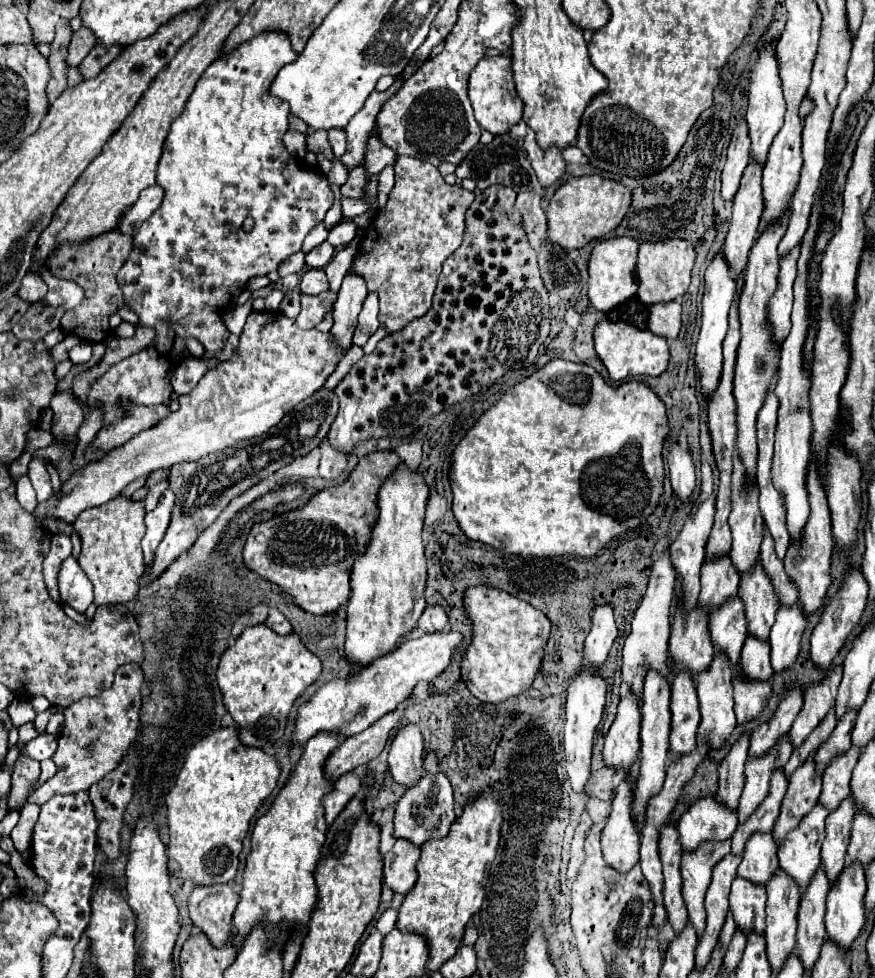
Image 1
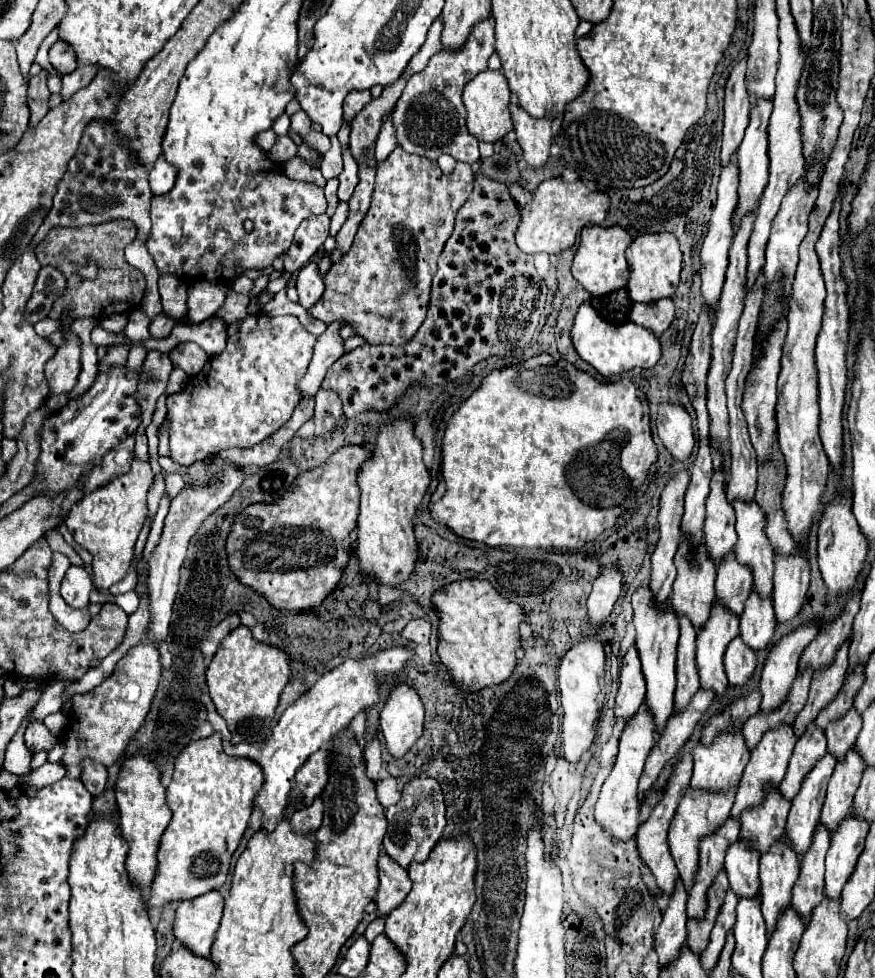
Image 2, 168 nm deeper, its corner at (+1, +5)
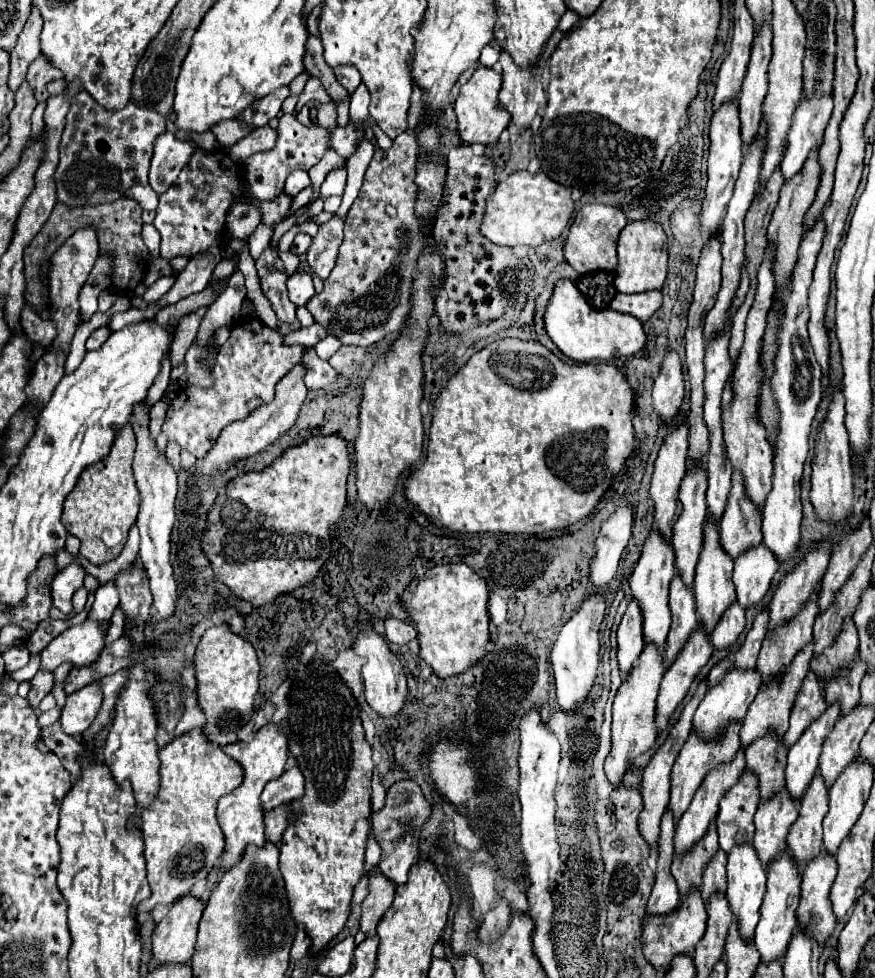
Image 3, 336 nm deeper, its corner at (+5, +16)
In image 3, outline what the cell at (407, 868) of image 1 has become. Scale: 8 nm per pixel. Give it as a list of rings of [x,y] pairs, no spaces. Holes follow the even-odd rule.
[[[379,872],[369,878],[369,894],[361,904],[361,930],[367,938],[377,934],[377,924],[385,910],[391,906],[393,894],[395,892],[391,892],[391,884],[387,884]]]

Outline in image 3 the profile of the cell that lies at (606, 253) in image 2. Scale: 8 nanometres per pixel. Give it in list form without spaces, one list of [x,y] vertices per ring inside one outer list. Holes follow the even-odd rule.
[[[585,204],[577,212],[569,228],[569,236],[563,246],[565,260],[579,274],[587,274],[595,270],[615,270],[617,268],[617,238],[621,230],[625,228],[625,224],[627,224],[627,218],[619,208],[605,206],[605,204]]]

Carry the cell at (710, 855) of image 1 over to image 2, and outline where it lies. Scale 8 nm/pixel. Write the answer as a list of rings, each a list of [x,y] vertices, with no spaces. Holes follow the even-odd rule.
[[[685,791],[681,803],[679,803],[679,809],[677,809],[677,815],[671,823],[671,829],[669,829],[669,847],[671,847],[671,855],[675,859],[675,865],[679,869],[679,875],[681,875],[681,881],[685,885],[687,891],[691,891],[693,883],[695,883],[695,875],[699,871],[699,843],[713,835],[719,827],[723,827],[723,823],[727,821],[729,813],[731,813],[731,807],[733,807],[733,797],[735,791],[731,791],[731,795],[711,795],[707,791]]]

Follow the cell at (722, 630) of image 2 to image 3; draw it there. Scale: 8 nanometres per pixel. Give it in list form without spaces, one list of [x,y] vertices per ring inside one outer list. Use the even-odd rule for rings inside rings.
[[[709,518],[705,522],[703,550],[701,550],[695,580],[693,580],[693,590],[695,590],[695,600],[697,600],[697,614],[699,614],[707,634],[711,634],[711,628],[715,626],[715,622],[719,622],[719,616],[727,610],[727,606],[735,602],[735,588],[733,588],[731,572],[733,572],[733,558],[719,544],[719,526]]]

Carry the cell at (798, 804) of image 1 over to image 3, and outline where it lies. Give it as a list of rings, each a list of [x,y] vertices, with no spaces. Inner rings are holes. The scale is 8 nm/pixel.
[[[809,670],[799,688],[799,696],[795,698],[795,704],[791,708],[789,730],[783,736],[785,744],[787,746],[795,744],[795,738],[799,738],[803,734],[803,728],[807,728],[807,724],[811,724],[811,720],[819,718],[825,708],[827,708],[827,702],[825,702],[825,694],[823,694],[823,684],[821,684],[819,676],[813,670]]]

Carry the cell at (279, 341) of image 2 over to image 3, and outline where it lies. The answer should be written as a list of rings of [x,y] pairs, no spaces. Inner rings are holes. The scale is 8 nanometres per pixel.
[[[257,316],[237,320],[231,328],[229,340],[219,348],[215,364],[215,388],[183,388],[171,402],[163,432],[169,440],[179,442],[197,458],[203,458],[215,444],[219,432],[233,420],[247,418],[255,408],[275,398],[277,382],[295,366],[303,356],[303,346],[283,346],[283,336],[301,328],[295,324],[279,324],[279,330],[267,328]]]

